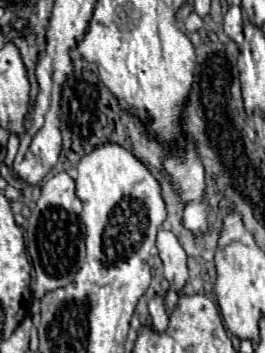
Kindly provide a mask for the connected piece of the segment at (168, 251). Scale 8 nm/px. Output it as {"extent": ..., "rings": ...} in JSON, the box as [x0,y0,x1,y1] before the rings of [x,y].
{"extent":[157,229,187,293],"rings":[[[159,229],[157,235],[157,251],[165,265],[165,279],[169,281],[169,287],[177,293],[183,291],[183,285],[187,281],[187,257],[183,247],[179,245],[177,237],[171,231]]]}

